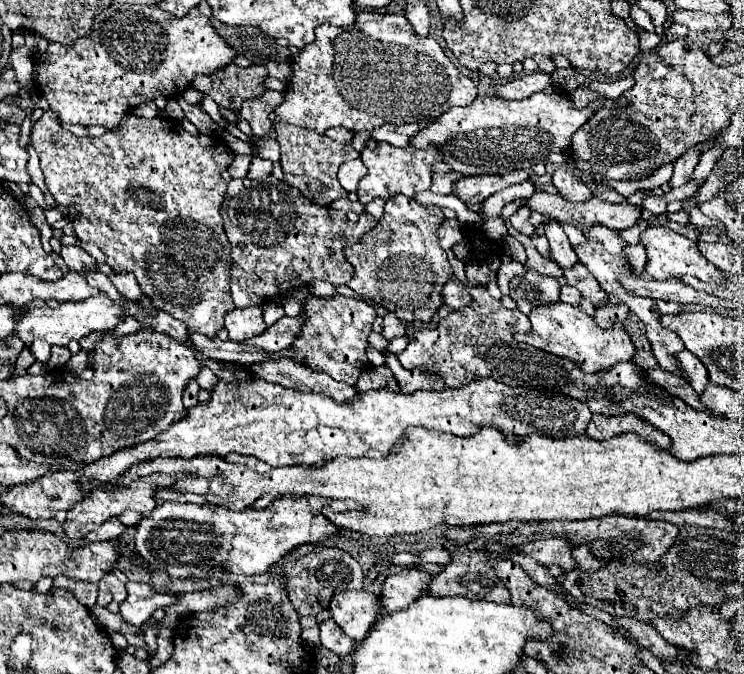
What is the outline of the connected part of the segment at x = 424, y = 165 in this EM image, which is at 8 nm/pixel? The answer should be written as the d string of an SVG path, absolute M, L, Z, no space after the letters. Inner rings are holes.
M380 141L374 149L364 149L360 153L360 159L366 165L368 173L360 179L356 193L358 193L358 201L366 205L374 197L388 199L388 197L394 197L398 193L414 195L418 191L430 189L432 163L434 161L442 161L442 155L438 153L436 145L430 145L428 149L416 149L412 145L408 145L408 147L394 147L394 145L388 145L384 141Z

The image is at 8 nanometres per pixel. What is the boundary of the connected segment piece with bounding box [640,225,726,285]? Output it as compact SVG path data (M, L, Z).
M658 225L648 227L642 233L640 241L646 245L646 251L648 251L648 263L644 267L644 273L648 273L652 279L668 281L668 279L680 279L682 275L690 275L690 277L696 277L696 279L712 283L712 285L720 285L726 281L724 279L726 275L704 259L704 255L700 253L700 249L694 241L674 233L670 227L658 227Z

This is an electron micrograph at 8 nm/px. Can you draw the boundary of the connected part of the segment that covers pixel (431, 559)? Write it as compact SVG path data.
M431 549L420 551L415 554L424 563L446 565L451 560L450 553L445 549Z

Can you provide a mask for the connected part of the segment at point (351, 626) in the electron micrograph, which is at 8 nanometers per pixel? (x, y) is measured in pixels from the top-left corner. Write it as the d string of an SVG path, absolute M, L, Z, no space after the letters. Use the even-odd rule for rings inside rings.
M366 589L344 591L330 601L328 609L332 613L332 619L344 629L348 637L362 641L376 621L376 615L380 611L380 597L382 595L370 593Z

